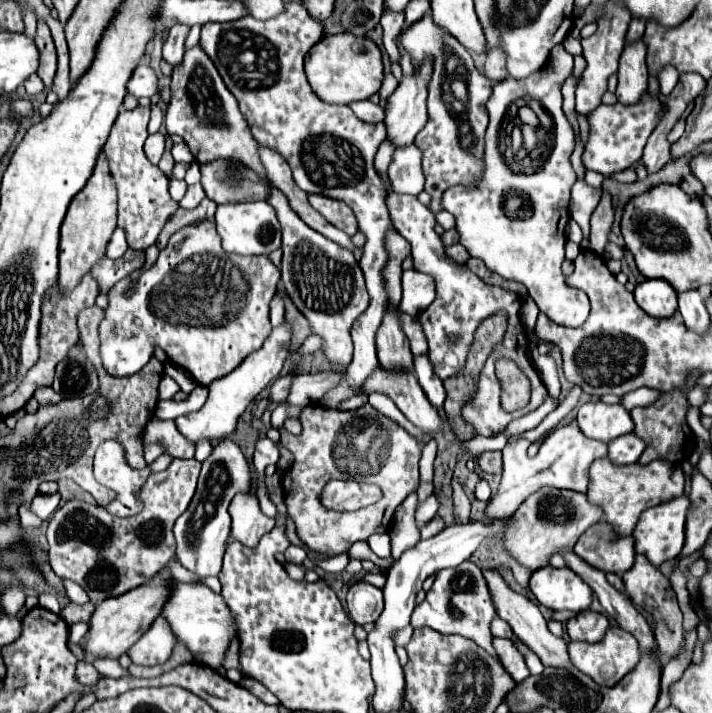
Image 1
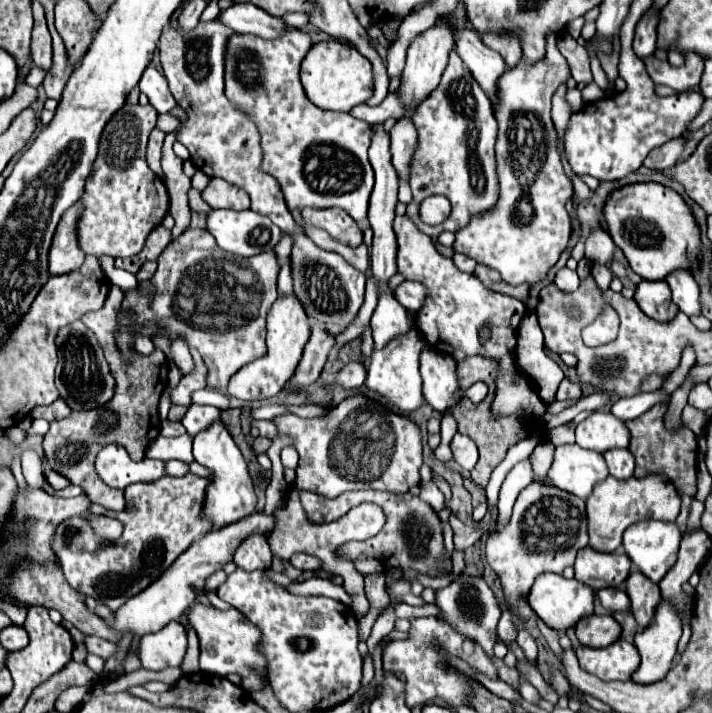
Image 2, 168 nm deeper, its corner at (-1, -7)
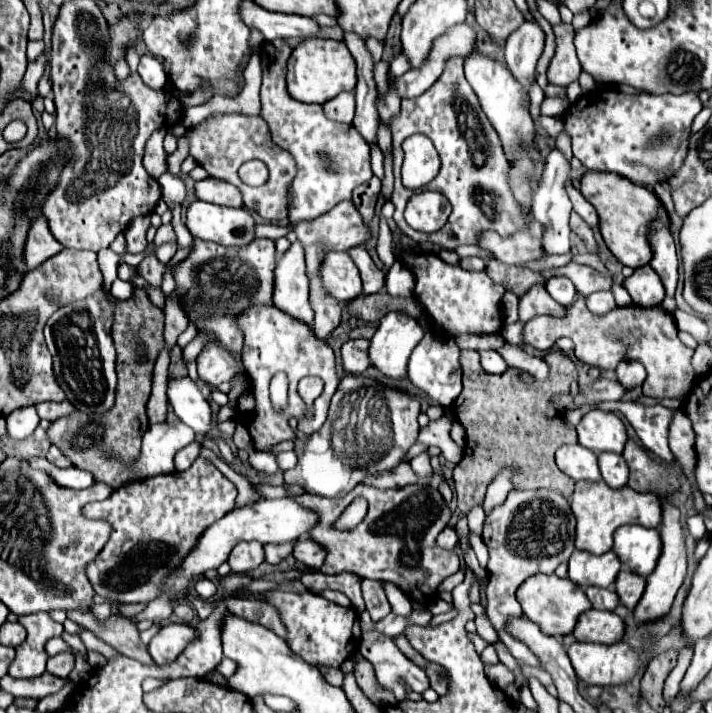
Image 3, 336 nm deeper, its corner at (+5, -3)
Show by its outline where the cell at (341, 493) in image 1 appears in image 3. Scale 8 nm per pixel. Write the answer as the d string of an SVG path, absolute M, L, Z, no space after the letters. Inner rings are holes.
M358 484L342 498L302 494L294 496L294 500L302 504L302 508L308 508L318 514L318 522L308 534L316 544L326 550L326 560L320 568L324 574L352 572L360 578L388 580L394 582L412 600L430 604L436 598L434 592L438 584L460 570L458 554L454 550L438 548L436 544L436 536L448 526L450 508L442 500L440 492L432 486L410 484L404 488L382 490L368 484ZM356 496L364 496L368 500L366 518L350 532L334 530L334 520Z

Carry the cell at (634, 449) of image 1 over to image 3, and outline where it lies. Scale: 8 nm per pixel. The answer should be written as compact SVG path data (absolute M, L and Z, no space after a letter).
M602 452L598 456L598 464L600 464L602 478L606 480L606 484L610 488L622 488L622 486L626 486L626 482L628 482L628 470L626 470L626 462L624 462L622 454Z

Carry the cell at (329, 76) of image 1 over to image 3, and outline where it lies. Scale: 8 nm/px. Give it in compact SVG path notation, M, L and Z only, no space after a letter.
M328 38L302 40L288 60L288 92L298 102L324 104L336 98L340 92L354 90L356 86L356 62L344 42Z

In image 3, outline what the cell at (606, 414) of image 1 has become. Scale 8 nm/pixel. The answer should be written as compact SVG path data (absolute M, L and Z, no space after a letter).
M590 410L588 414L584 414L576 430L578 430L578 444L586 446L596 454L600 452L622 454L628 438L622 420L614 412L602 410Z

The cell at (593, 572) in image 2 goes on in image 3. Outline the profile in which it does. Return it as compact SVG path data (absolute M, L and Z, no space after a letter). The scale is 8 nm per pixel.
M574 550L568 562L568 576L574 584L586 588L586 586L600 586L610 588L616 582L616 576L620 572L620 560L610 550L606 554L590 554L582 550Z

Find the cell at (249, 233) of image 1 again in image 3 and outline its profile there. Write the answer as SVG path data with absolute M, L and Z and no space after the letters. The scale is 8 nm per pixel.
M196 200L188 206L186 226L194 238L220 246L246 246L256 240L258 222L246 208L226 208Z

